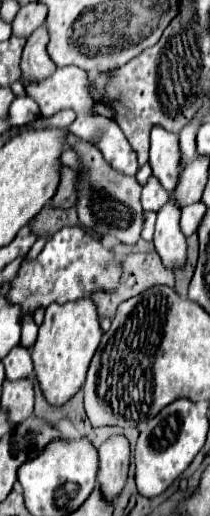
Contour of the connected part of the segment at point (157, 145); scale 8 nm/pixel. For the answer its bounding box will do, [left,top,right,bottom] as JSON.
[149,127,181,193]

